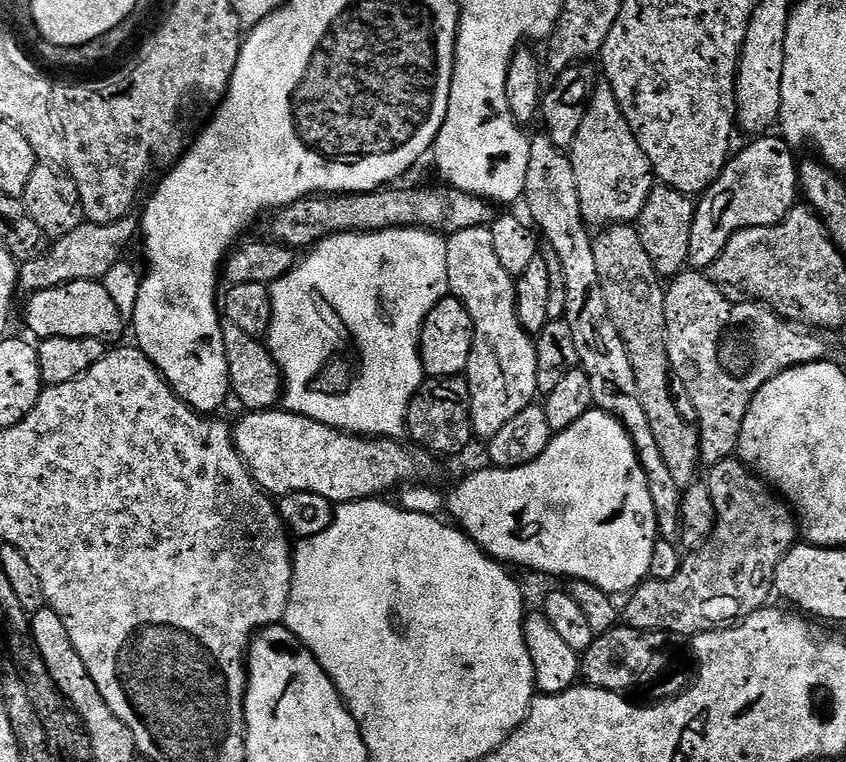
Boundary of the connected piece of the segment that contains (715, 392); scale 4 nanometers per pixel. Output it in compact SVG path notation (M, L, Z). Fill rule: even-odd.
M685 270L679 276L671 277L664 294L668 346L677 357L688 356L688 396L692 399L700 429L700 458L708 466L729 459L737 451L746 410L750 410L754 394L758 394L766 382L791 368L817 364L829 355L828 344L819 331L793 324L759 302L735 304L720 292L723 292L721 285L703 271Z

